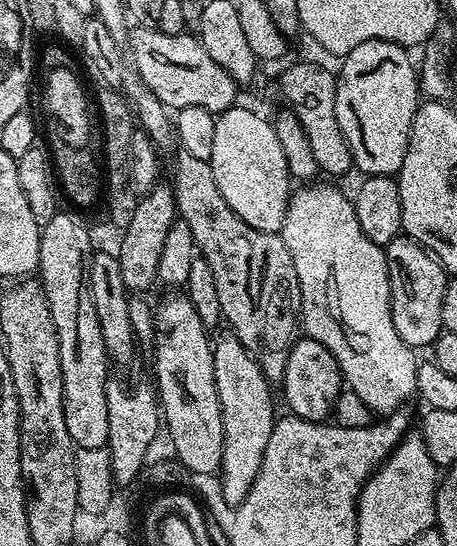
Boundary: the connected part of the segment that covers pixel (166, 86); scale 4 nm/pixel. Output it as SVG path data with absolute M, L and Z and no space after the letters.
M134 25L128 33L128 61L133 72L150 88L152 95L166 105L167 110L204 107L217 115L239 100L238 82L220 67L220 63L216 63L216 59L212 59L212 55L208 55L208 51L204 51L201 40L189 32L168 35L157 27L149 29Z

